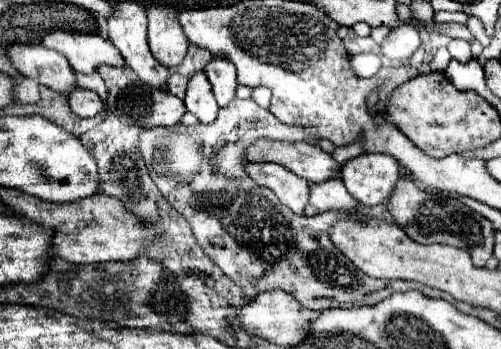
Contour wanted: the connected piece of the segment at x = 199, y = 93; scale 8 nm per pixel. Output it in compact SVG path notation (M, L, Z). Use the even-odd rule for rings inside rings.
M197 73L195 77L191 77L189 91L187 91L183 103L185 103L187 111L193 113L199 119L199 123L203 123L203 125L209 125L217 119L219 107L215 103L209 81L205 79L205 73Z

